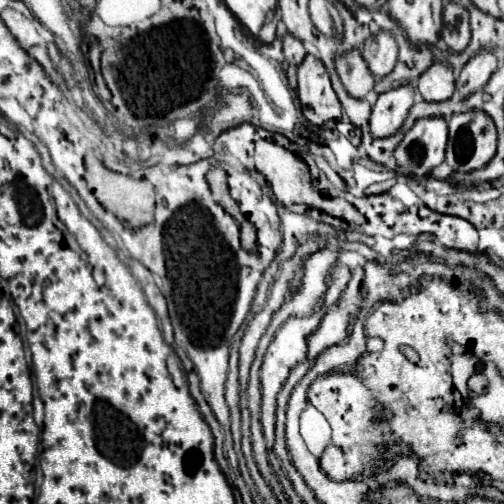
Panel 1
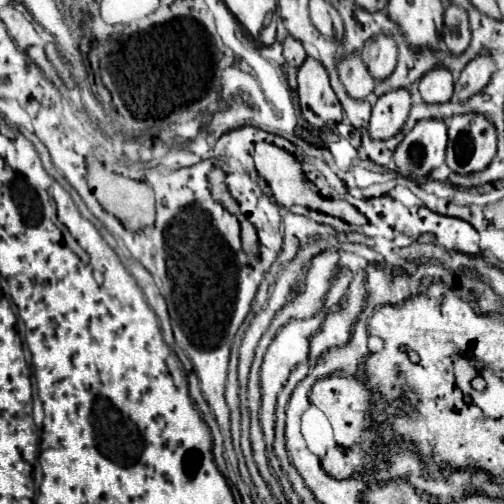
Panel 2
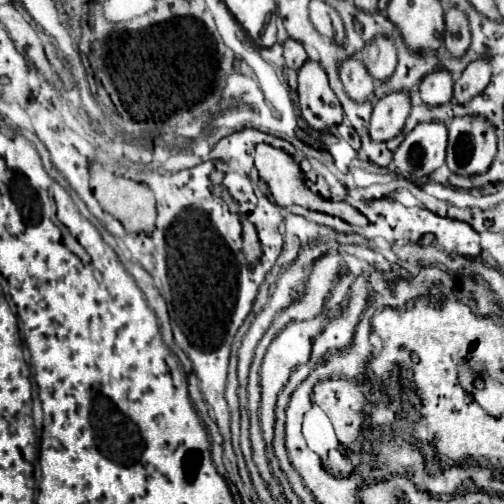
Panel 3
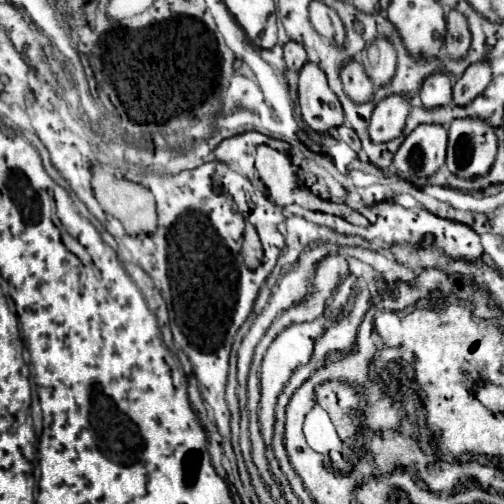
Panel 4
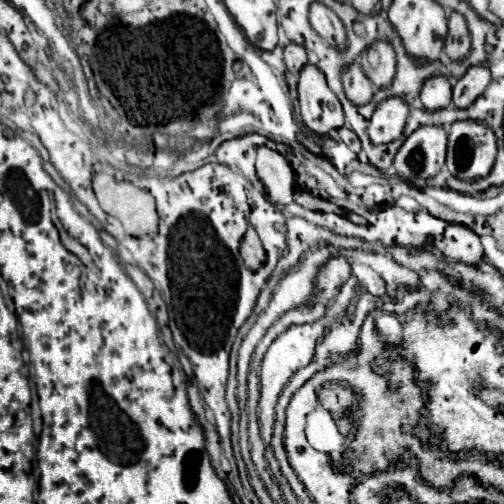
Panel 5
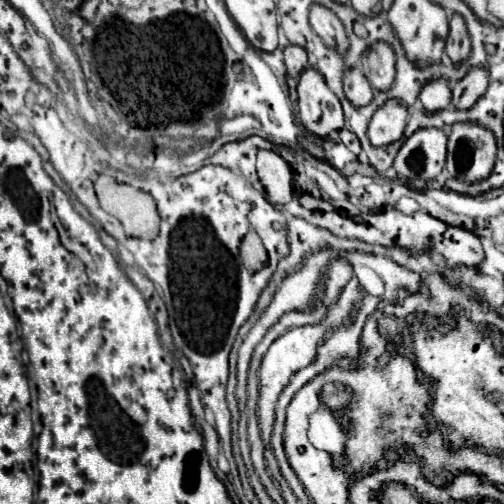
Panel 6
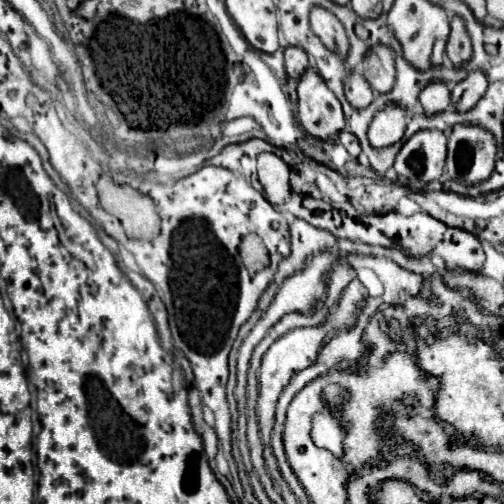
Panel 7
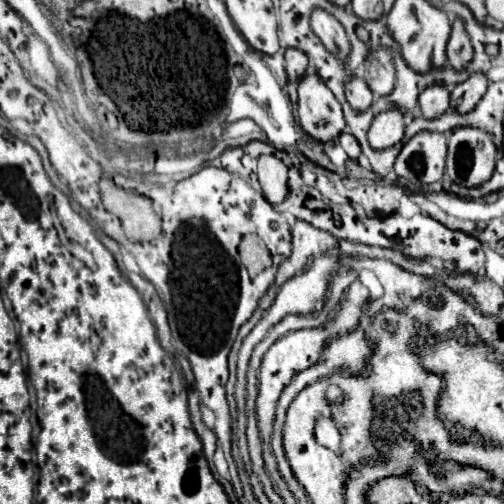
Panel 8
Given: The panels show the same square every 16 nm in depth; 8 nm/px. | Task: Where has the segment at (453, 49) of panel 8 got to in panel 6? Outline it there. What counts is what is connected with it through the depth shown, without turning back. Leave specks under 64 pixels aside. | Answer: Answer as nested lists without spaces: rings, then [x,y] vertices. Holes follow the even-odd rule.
[[[454,14],[450,20],[450,36],[446,40],[446,54],[454,64],[464,62],[470,56],[470,36],[466,30],[466,22],[462,16]]]

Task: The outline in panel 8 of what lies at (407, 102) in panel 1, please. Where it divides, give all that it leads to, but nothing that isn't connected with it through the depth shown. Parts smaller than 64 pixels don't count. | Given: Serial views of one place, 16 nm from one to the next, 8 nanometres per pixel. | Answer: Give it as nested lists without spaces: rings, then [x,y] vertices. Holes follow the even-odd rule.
[[[386,110],[376,116],[370,126],[368,142],[372,150],[386,150],[398,144],[404,136],[404,114],[400,110]]]

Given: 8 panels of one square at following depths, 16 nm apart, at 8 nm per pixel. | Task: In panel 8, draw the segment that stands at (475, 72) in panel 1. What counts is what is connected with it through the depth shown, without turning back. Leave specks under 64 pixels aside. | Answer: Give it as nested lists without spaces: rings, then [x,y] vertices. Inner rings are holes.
[[[472,74],[466,82],[458,84],[450,94],[450,106],[456,114],[468,114],[478,104],[486,92],[486,78],[482,74]]]

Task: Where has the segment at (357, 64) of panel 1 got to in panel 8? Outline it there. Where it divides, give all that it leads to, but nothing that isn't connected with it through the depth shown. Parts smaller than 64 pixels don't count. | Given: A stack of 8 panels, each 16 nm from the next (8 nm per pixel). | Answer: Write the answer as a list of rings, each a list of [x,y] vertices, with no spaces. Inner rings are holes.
[[[354,76],[348,84],[346,84],[346,100],[352,106],[354,112],[364,112],[372,106],[374,102],[374,94],[370,92],[368,84],[364,84],[362,78]]]

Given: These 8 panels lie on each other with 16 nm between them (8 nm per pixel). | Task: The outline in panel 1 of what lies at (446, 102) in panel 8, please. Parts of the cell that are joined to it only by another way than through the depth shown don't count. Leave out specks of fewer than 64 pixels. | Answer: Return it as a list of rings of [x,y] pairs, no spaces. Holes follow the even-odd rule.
[[[434,64],[420,76],[418,90],[426,102],[444,102],[454,94],[454,74],[446,64]]]

